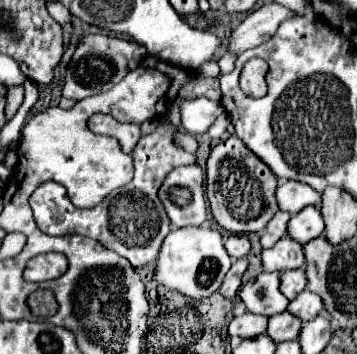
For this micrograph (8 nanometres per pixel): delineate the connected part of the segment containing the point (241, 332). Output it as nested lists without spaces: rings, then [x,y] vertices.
[[[245,313],[241,317],[233,317],[233,321],[229,323],[229,335],[231,337],[257,337],[261,333],[265,333],[267,329],[267,317],[263,315],[253,315],[253,313]]]

